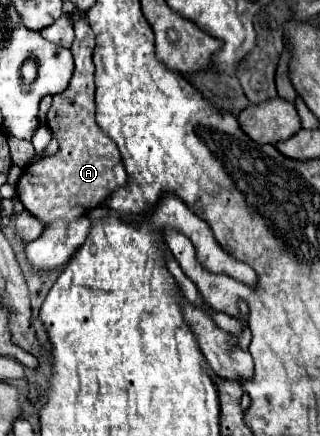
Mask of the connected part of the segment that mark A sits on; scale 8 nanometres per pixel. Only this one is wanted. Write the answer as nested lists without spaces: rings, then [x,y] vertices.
[[[78,19],[74,23],[76,39],[72,43],[74,55],[74,75],[70,85],[54,95],[52,109],[48,111],[48,127],[52,135],[58,139],[60,149],[54,155],[32,161],[24,171],[16,185],[18,197],[24,203],[26,211],[30,211],[44,225],[56,219],[78,219],[86,215],[90,209],[102,205],[110,193],[124,185],[128,175],[116,149],[116,143],[96,125],[96,101],[94,101],[94,31],[90,29],[86,19]]]

